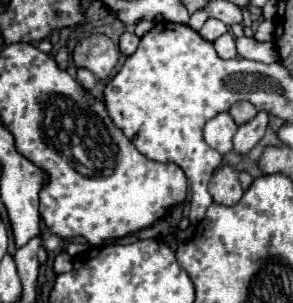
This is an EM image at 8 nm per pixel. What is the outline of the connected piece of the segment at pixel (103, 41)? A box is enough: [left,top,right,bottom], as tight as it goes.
[74,34,120,78]

